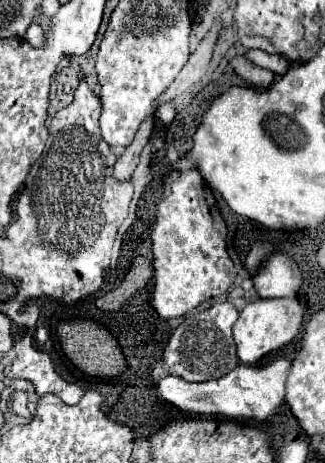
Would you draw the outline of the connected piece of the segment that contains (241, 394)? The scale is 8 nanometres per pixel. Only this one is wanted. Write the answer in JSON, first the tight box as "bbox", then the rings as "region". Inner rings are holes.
{"bbox":[157,359,291,421],"region":[[[277,359],[267,367],[247,367],[247,365],[237,365],[231,373],[227,373],[221,379],[215,381],[205,381],[205,383],[187,383],[181,377],[167,375],[159,381],[157,393],[161,399],[167,403],[191,411],[191,413],[219,413],[225,417],[237,417],[237,419],[257,419],[265,421],[271,415],[277,413],[279,405],[283,403],[285,397],[285,379],[289,375],[291,363],[287,359]]]}

